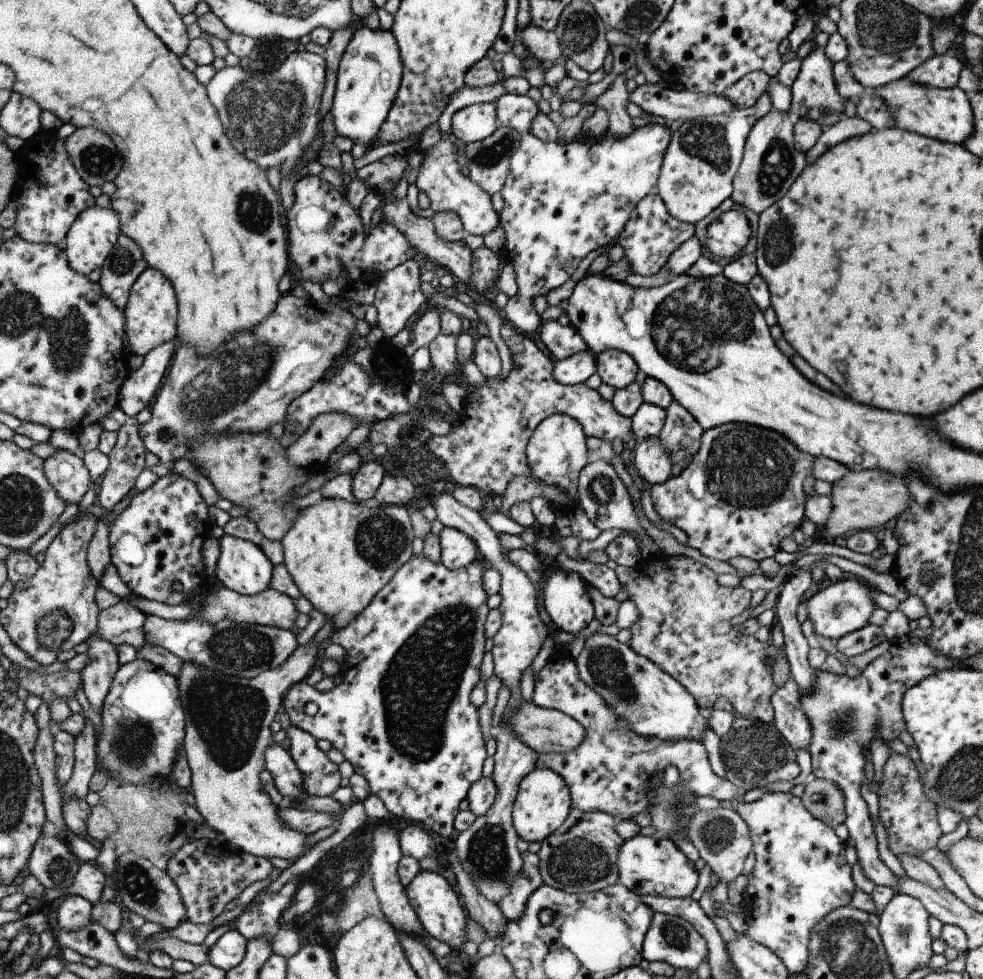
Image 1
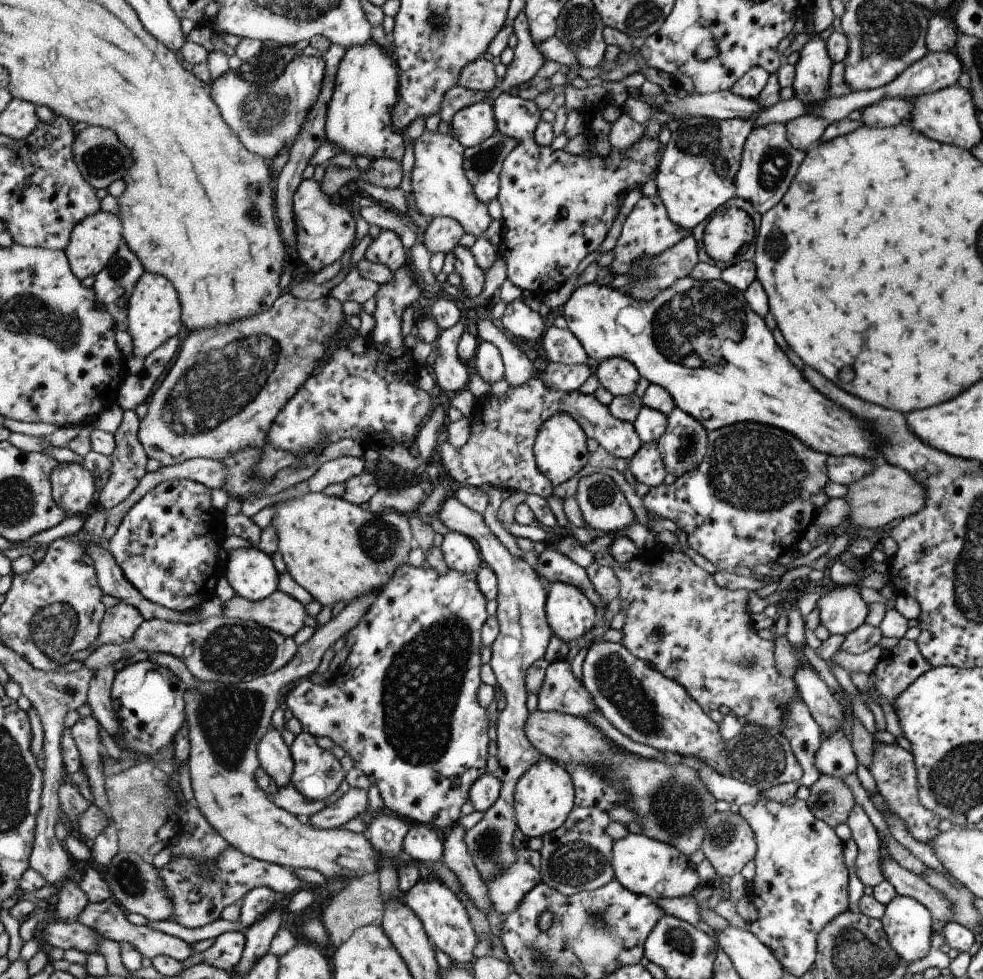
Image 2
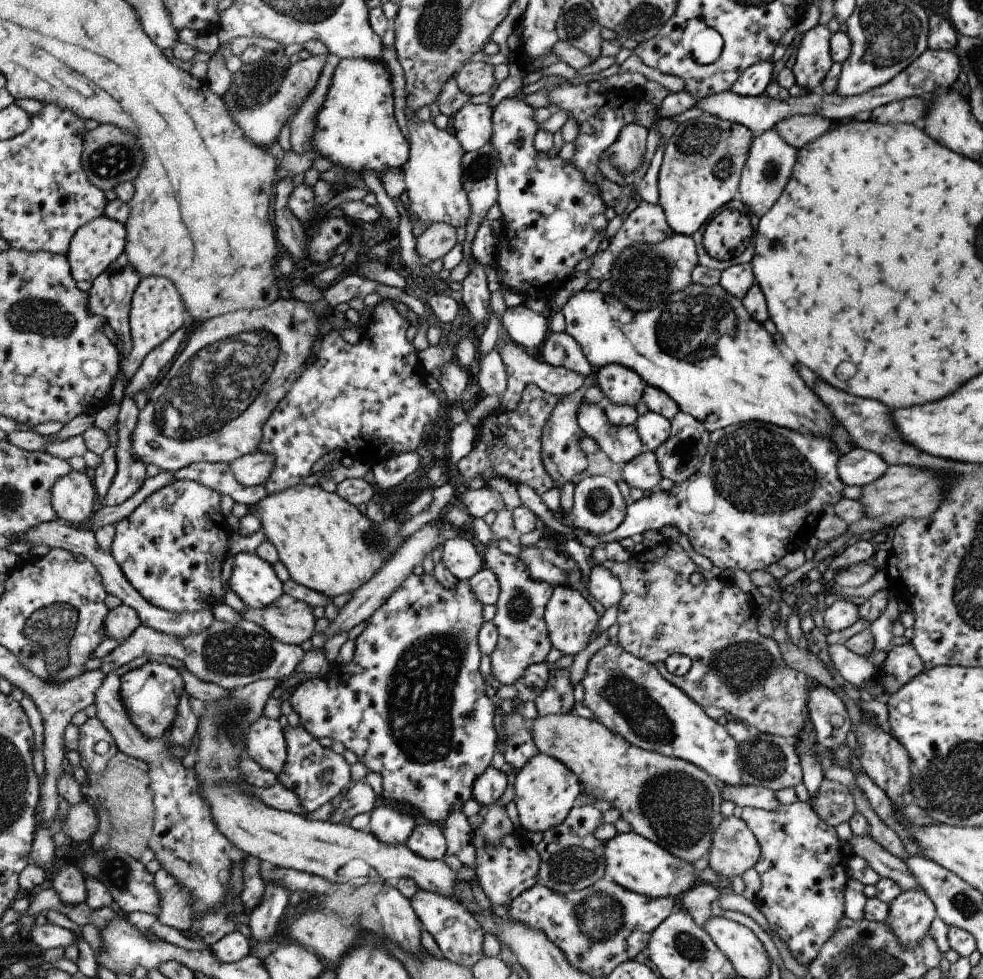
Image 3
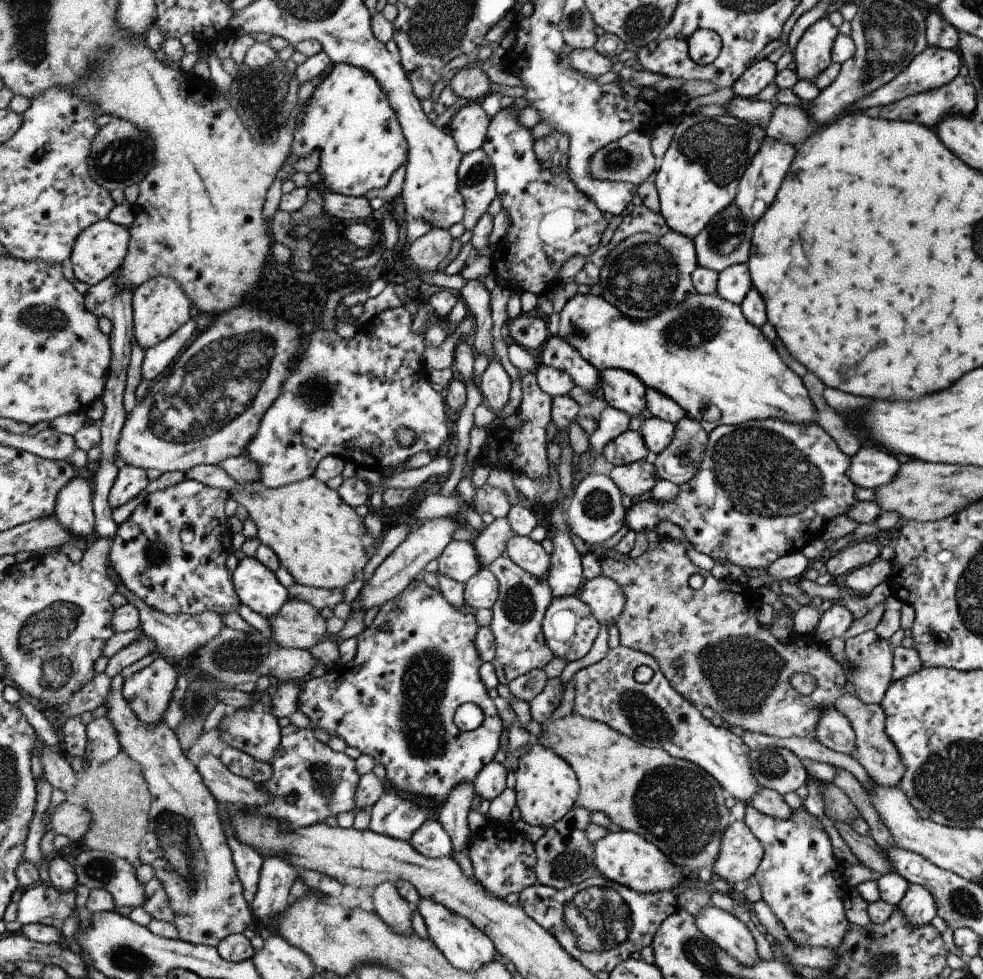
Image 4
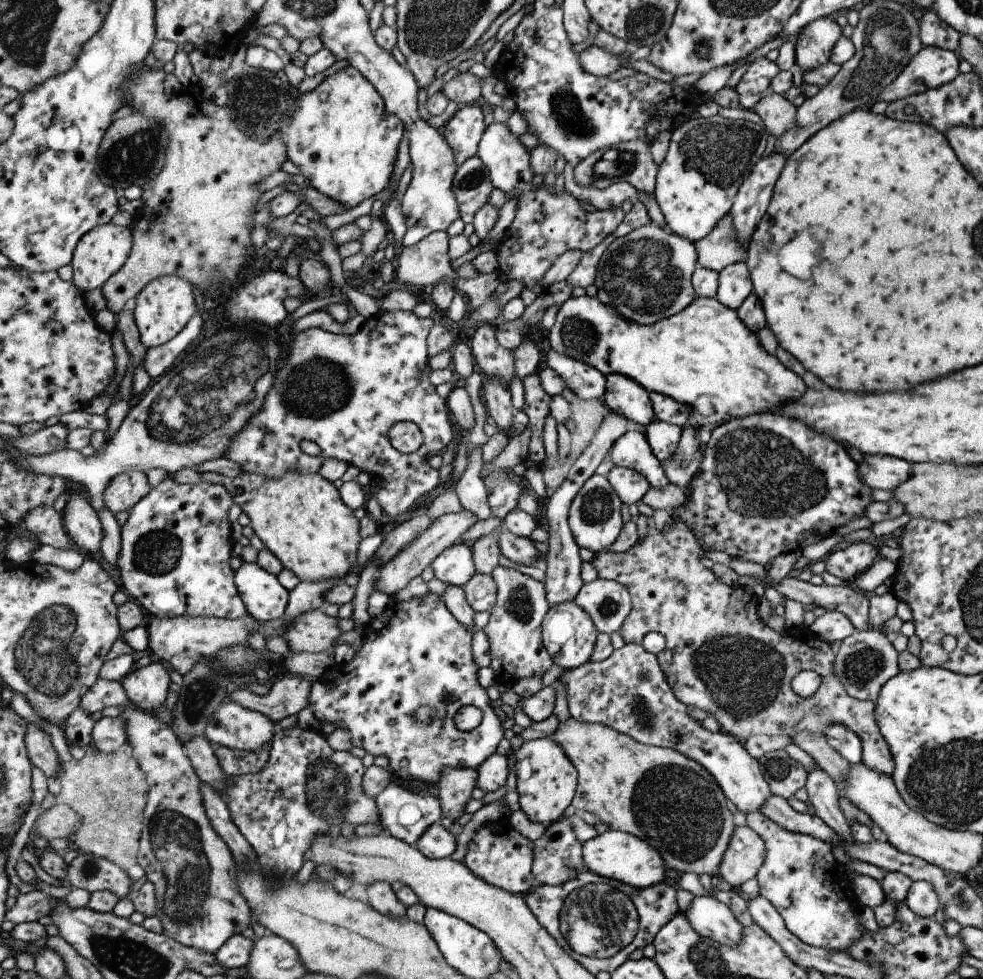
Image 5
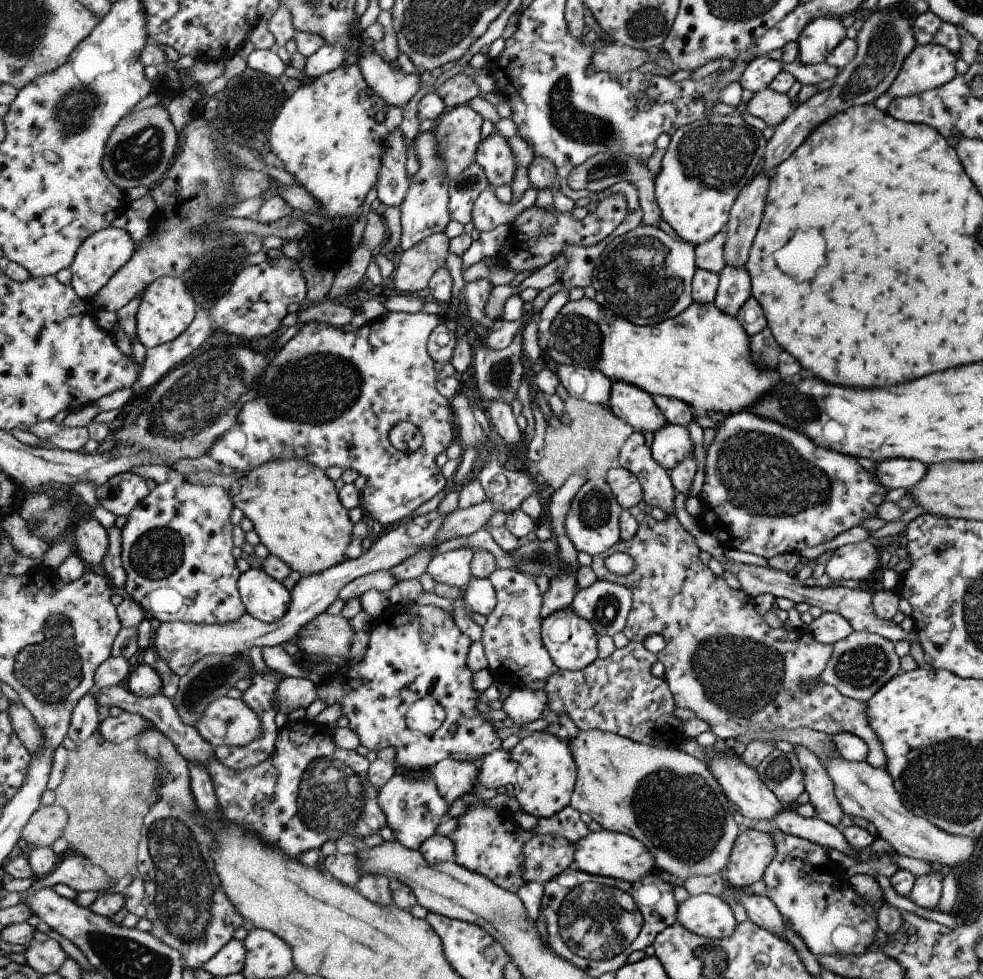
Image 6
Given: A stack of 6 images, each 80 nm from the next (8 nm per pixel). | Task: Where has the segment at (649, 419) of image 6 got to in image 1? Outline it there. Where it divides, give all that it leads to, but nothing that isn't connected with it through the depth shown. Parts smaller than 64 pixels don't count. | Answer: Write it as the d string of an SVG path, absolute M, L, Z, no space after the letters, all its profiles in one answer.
M605 349L595 355L594 361L599 378L615 391L633 381L638 371L635 361L620 350Z

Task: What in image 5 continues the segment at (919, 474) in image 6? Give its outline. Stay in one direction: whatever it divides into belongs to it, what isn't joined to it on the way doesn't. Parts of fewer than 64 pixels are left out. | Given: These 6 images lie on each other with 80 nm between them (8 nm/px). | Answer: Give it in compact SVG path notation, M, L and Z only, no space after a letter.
M873 454L863 456L863 460L856 464L857 476L863 484L867 484L872 490L893 491L895 486L901 485L911 476L911 463L902 459Z

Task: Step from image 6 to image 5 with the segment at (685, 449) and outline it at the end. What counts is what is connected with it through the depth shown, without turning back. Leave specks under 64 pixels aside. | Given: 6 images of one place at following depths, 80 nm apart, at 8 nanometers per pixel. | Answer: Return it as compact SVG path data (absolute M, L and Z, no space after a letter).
M656 419L645 426L645 440L647 440L647 445L657 461L663 462L669 456L673 456L679 436L681 436L681 429L679 426Z

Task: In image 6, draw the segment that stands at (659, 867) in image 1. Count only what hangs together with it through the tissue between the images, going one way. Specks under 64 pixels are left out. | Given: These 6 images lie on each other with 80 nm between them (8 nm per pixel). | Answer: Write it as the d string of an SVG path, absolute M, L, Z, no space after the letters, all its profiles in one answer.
M603 829L598 832L589 832L587 836L579 838L572 845L575 847L575 865L573 868L579 872L611 877L611 879L624 882L636 882L645 876L658 874L653 866L653 858L645 850L645 846L627 834Z

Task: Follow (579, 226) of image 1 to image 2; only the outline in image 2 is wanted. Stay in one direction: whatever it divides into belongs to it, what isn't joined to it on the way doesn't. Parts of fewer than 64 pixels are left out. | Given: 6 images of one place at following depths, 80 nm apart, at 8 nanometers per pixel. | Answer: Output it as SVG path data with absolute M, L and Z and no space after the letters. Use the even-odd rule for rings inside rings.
M502 92L493 103L494 109L496 110L498 130L502 133L508 134L511 138L516 140L515 150L507 157L500 174L502 187L500 193L498 194L498 199L502 204L502 224L504 225L506 232L504 236L502 236L500 244L497 246L498 253L500 254L500 258L503 259L507 264L507 278L519 286L521 290L525 290L525 292L531 292L533 295L543 300L545 292L549 292L549 290L559 286L560 284L563 284L563 282L565 282L565 280L571 276L571 272L577 268L577 264L579 264L579 262L581 262L581 260L583 260L587 254L595 251L599 244L603 242L605 234L607 230L611 228L611 223L613 220L615 220L617 211L621 206L621 196L624 194L625 197L627 192L634 186L639 187L640 190L641 184L646 180L649 180L649 176L651 176L651 174L656 174L656 168L659 164L661 156L659 153L659 141L657 140L657 137L655 139L649 139L643 134L643 136L639 137L639 140L631 143L631 146L628 146L622 151L611 149L610 146L610 149L605 156L600 156L596 152L590 154L589 151L584 151L581 155L571 155L563 151L563 149L553 150L553 148L549 147L549 145L541 146L536 141L536 128L538 127L539 121L542 118L542 113L539 111L539 108L537 108L537 104L535 104L534 101L524 98L521 94L513 96L513 94ZM521 297L506 305L500 324L509 336L521 342L536 342L539 336L542 338L545 334L545 322L541 314L525 304Z

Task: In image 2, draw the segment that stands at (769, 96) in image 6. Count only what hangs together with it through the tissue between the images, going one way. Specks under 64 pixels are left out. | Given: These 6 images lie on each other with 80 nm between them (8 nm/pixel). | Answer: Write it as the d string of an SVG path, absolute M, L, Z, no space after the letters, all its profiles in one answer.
M803 113L786 124L786 137L794 149L806 152L822 137L828 122L817 115Z

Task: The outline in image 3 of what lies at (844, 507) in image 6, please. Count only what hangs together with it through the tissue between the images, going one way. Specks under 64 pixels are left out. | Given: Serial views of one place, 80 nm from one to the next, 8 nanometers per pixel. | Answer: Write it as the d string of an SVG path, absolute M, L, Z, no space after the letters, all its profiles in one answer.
M745 422L717 430L709 429L708 445L699 468L681 482L673 483L668 491L654 491L626 506L620 525L611 532L592 535L577 527L571 527L575 540L583 546L593 548L599 542L621 540L623 537L639 537L642 532L662 526L673 526L686 536L689 546L699 556L705 556L713 566L751 572L785 556L801 550L803 544L813 536L819 516L823 513L822 502L832 506L837 502L839 490L844 486L837 476L836 462L841 453L829 438L813 438L789 432L785 428Z

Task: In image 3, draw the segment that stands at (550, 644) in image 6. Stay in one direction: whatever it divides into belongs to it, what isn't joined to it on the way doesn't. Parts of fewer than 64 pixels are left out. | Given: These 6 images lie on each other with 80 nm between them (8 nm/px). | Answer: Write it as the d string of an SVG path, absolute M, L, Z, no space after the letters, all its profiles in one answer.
M555 585L545 605L546 631L553 648L563 654L575 655L589 642L589 634L597 624L597 616L591 604L577 591L567 585Z

